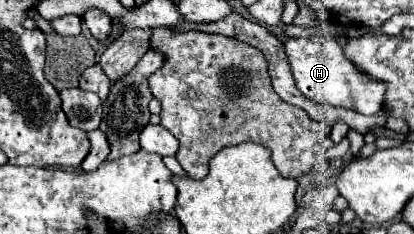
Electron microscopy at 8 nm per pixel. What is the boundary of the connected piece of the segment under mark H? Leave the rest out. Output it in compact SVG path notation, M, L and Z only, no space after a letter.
M318 35L318 37L298 37L288 39L284 43L296 87L312 101L342 109L352 109L362 115L374 115L384 105L386 95L386 83L370 77L368 73L362 73L342 51L342 47L336 43L330 35Z

